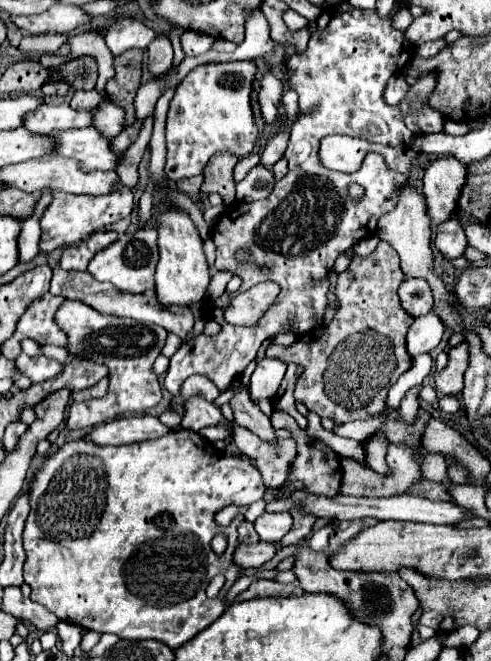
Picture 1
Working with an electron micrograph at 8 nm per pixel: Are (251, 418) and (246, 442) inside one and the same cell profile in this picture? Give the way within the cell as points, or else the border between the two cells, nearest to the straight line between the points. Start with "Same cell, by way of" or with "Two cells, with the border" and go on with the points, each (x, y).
Two cells, with the border (234, 419), (240, 427), (256, 434), (265, 442), (278, 443), (278, 439)

